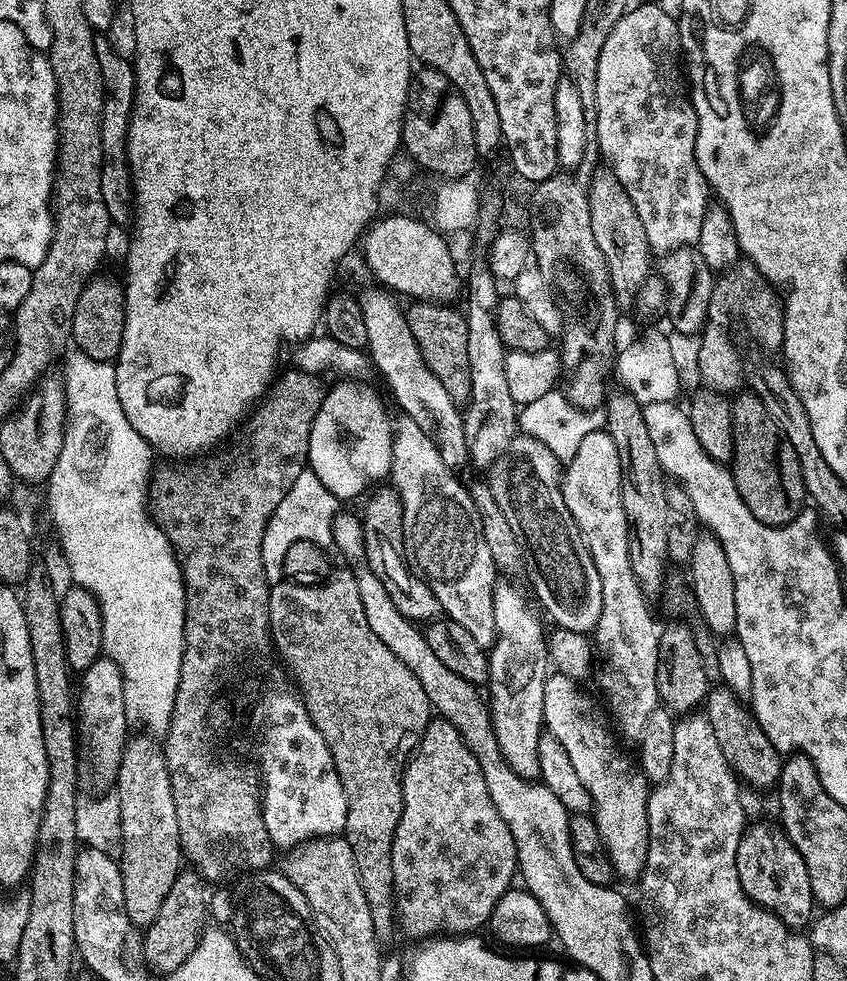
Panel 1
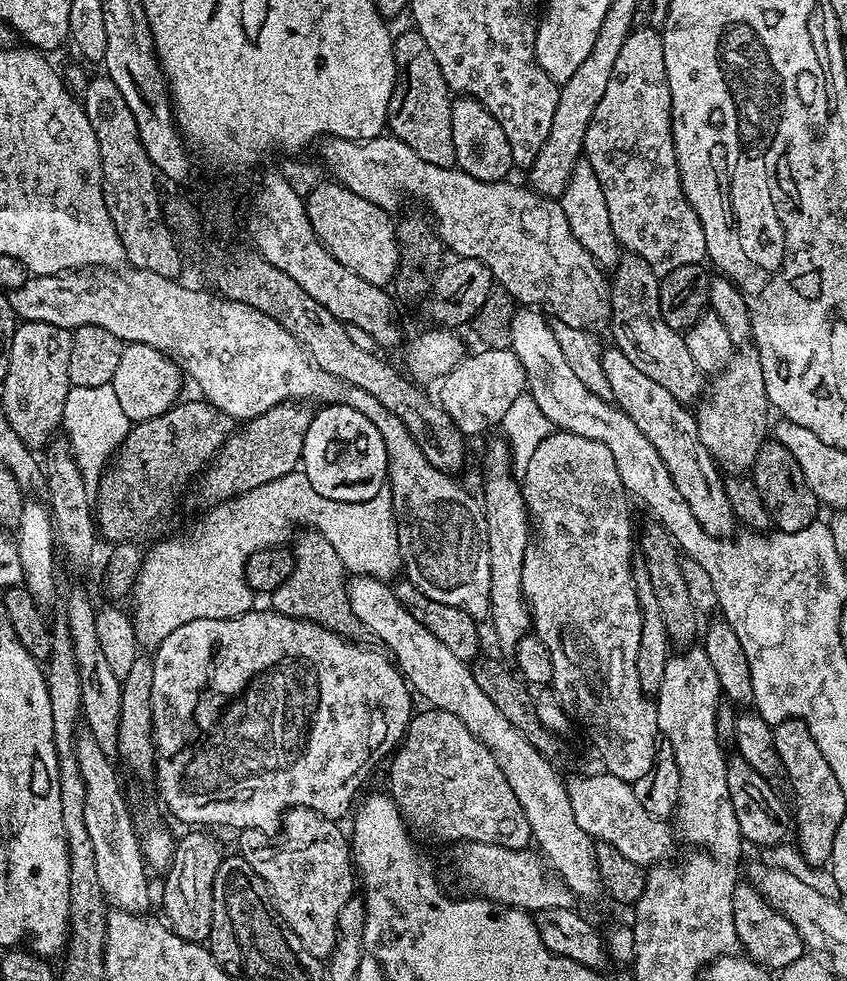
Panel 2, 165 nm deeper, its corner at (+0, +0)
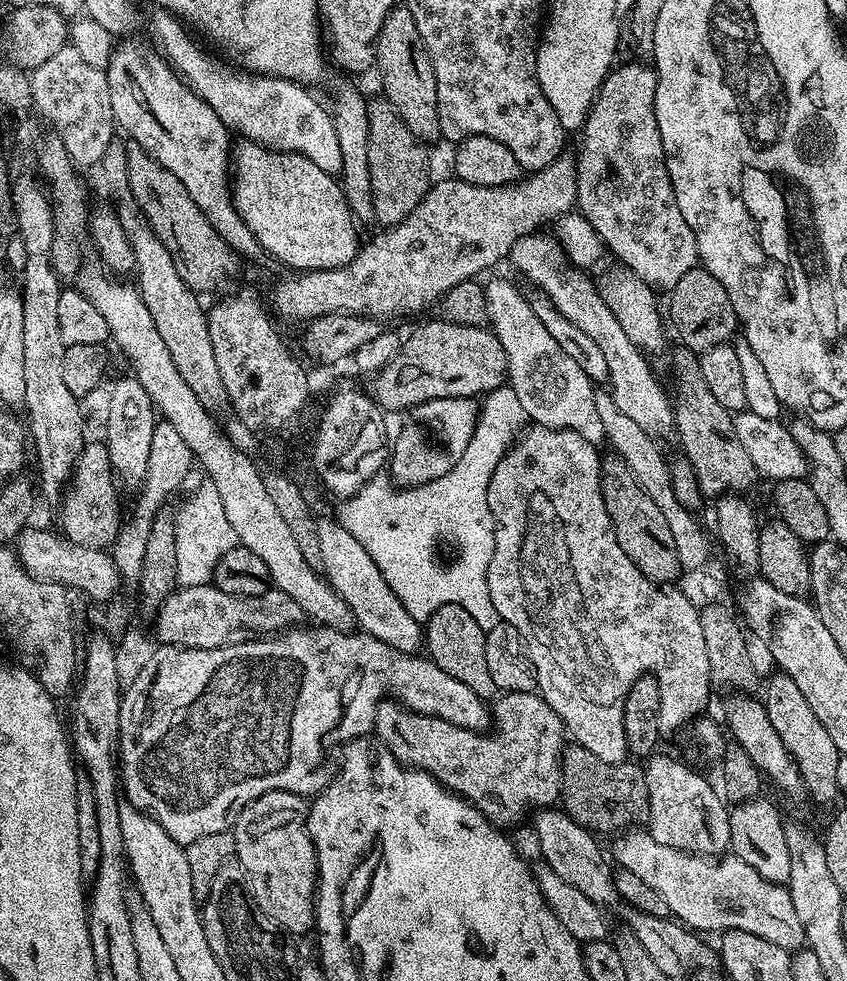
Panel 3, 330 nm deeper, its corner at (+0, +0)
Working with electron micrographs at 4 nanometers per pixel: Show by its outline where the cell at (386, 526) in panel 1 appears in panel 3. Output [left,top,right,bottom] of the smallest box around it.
[422,604,498,702]

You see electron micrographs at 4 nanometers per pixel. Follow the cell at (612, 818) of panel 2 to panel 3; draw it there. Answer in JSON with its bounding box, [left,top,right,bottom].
[612,830,805,950]

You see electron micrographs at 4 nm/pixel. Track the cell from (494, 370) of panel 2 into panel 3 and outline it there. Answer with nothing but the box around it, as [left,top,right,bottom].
[388,398,479,487]

